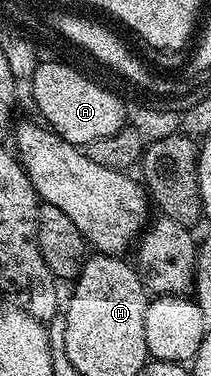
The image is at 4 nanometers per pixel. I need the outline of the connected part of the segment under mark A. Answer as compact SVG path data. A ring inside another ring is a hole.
M43 59L28 78L30 93L34 96L37 116L65 141L85 147L104 135L116 135L127 124L128 109L110 89L97 85L90 77L85 77L78 69L65 65L62 61Z

